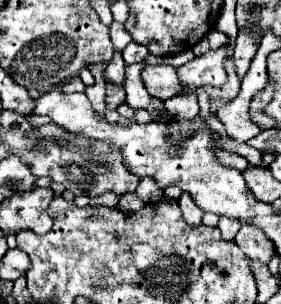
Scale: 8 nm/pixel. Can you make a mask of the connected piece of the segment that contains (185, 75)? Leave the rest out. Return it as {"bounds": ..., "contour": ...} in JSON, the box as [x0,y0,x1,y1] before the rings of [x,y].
{"bounds":[178,48,226,92],"contour":[[[226,48],[220,50],[208,50],[204,56],[198,56],[184,66],[178,68],[180,82],[184,84],[184,92],[194,92],[202,84],[210,86],[222,86],[226,82],[226,72],[224,72],[224,58],[226,58]]]}

